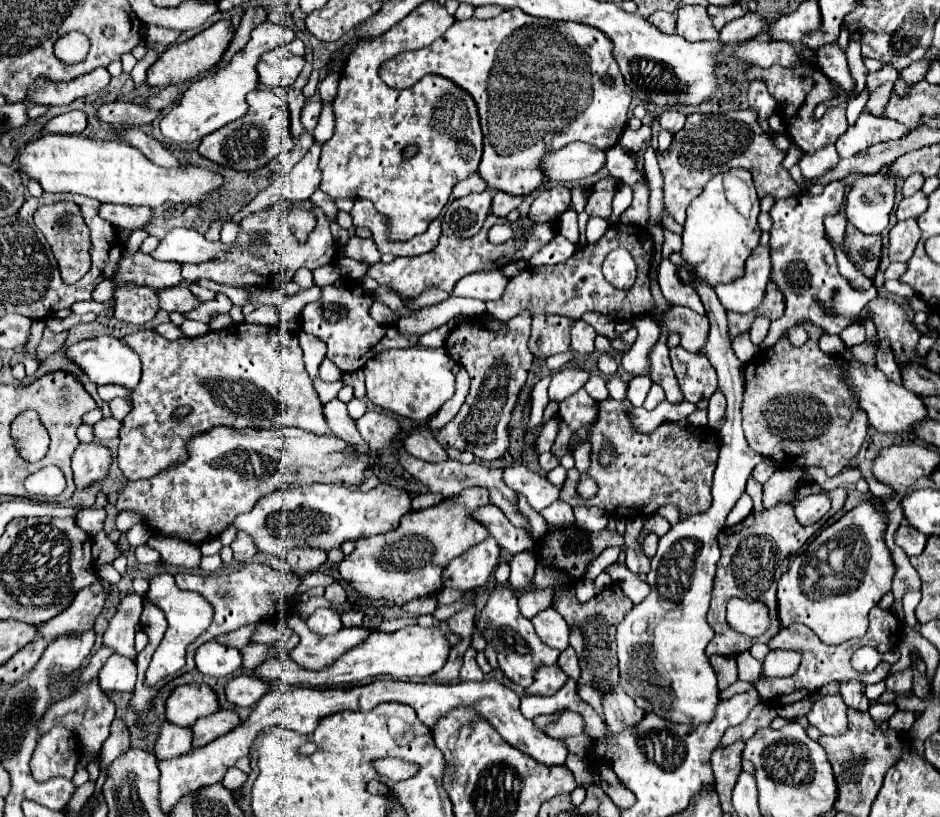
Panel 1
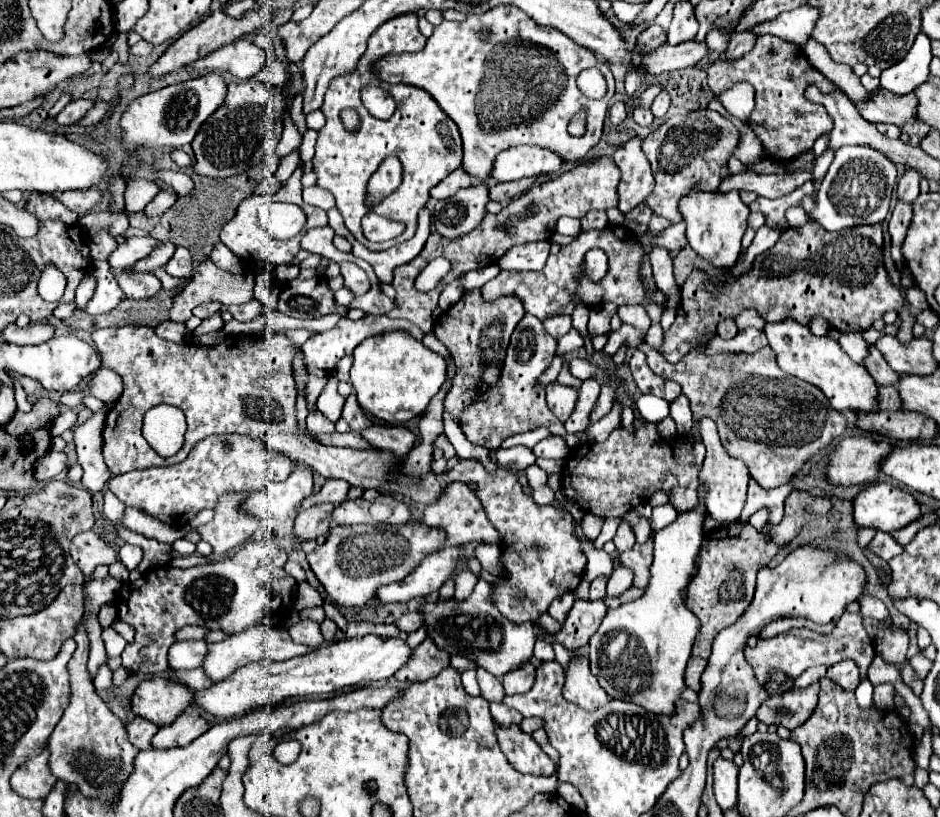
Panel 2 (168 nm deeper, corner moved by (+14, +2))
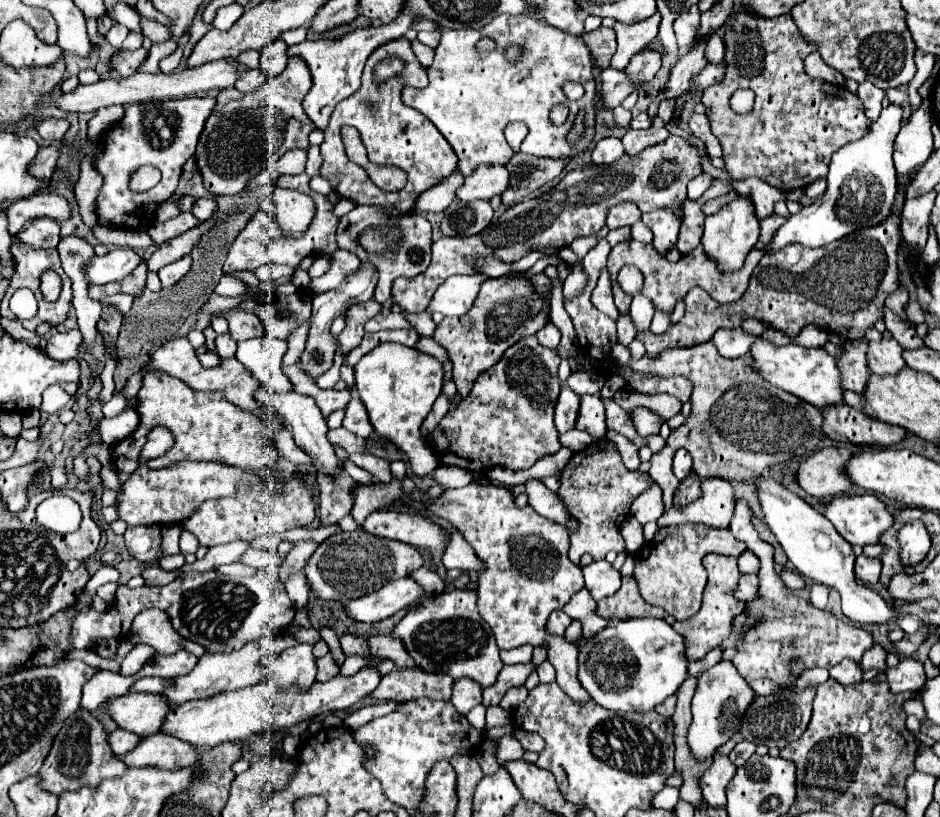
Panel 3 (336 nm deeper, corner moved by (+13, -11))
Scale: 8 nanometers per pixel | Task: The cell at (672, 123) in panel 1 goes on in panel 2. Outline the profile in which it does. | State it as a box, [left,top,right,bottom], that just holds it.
[652,91,670,117]

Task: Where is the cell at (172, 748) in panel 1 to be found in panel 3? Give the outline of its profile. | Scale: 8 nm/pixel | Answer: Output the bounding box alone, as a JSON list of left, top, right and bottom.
[107,730,139,754]

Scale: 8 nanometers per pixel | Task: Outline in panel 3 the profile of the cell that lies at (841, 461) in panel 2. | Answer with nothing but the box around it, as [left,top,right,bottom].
[797,448,851,498]

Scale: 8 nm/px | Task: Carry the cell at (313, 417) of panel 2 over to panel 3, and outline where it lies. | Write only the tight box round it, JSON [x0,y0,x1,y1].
[317,472,357,526]

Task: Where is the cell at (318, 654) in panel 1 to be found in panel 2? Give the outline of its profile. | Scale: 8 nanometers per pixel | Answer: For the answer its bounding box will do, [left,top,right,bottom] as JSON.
[204,625,314,681]

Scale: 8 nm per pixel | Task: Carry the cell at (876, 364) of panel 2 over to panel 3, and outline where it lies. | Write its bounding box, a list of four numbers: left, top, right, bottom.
[837,340,871,392]

